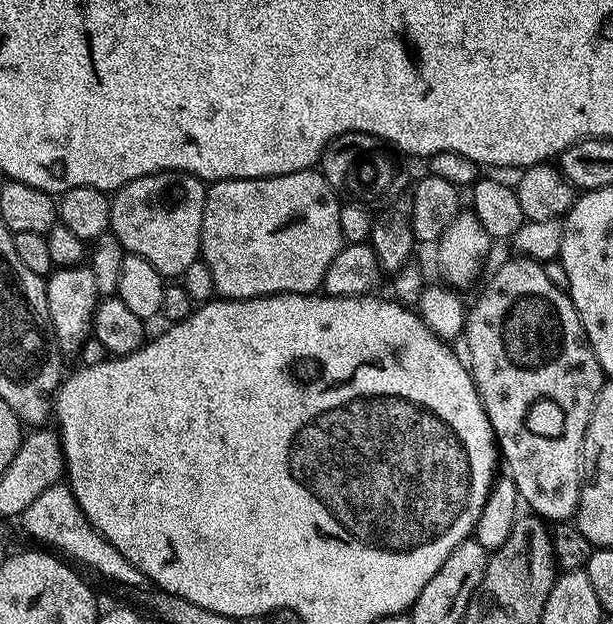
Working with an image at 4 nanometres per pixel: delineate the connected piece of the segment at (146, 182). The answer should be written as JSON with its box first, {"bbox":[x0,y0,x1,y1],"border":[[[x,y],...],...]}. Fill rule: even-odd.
{"bbox":[110,171,207,277],"border":[[[160,171],[157,175],[145,175],[136,181],[132,181],[128,185],[119,187],[113,192],[110,201],[110,231],[122,246],[123,251],[135,255],[136,257],[144,257],[144,261],[148,261],[148,265],[152,265],[152,269],[156,269],[163,277],[181,277],[184,269],[188,269],[188,265],[199,262],[200,252],[202,250],[202,222],[204,221],[204,201],[206,200],[207,184],[203,180],[197,179],[194,175],[187,175],[181,171]]]}

